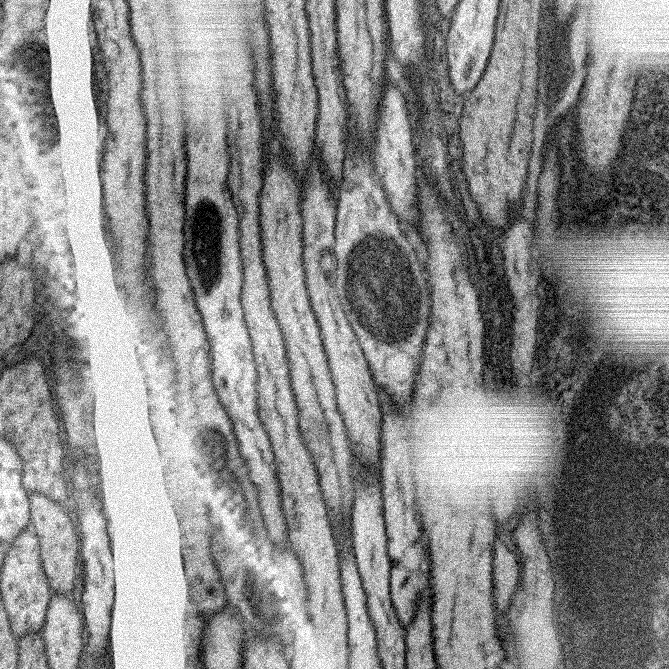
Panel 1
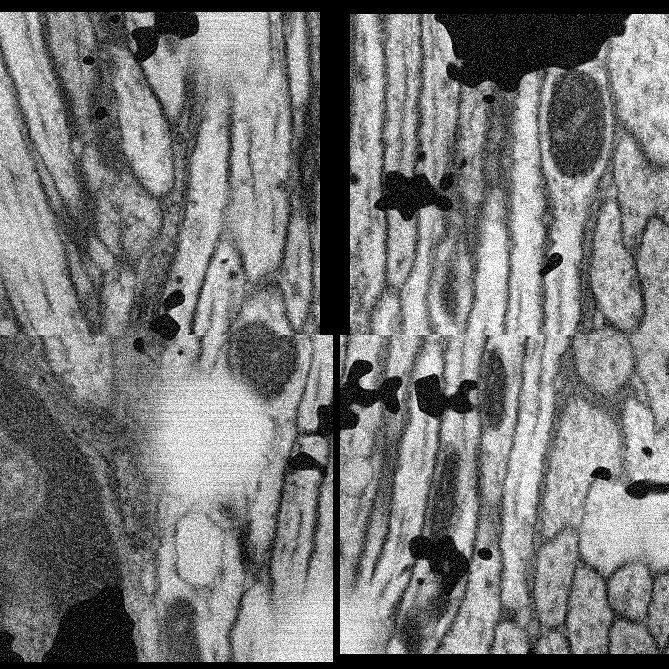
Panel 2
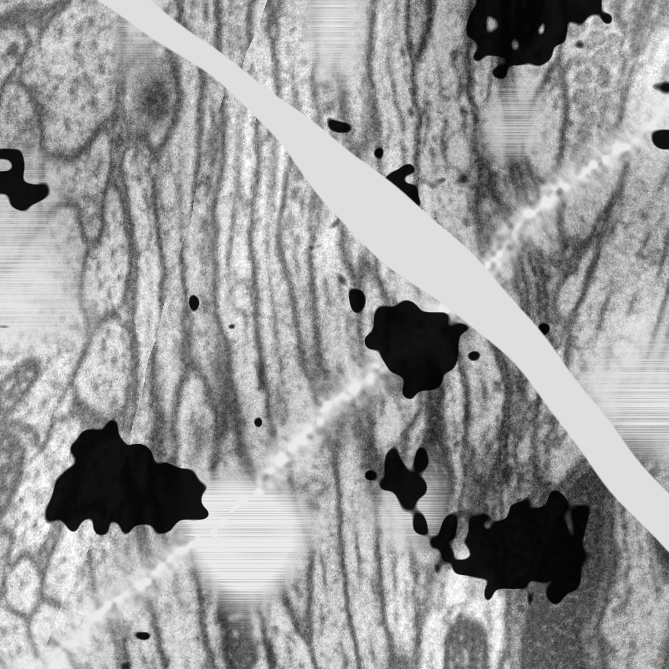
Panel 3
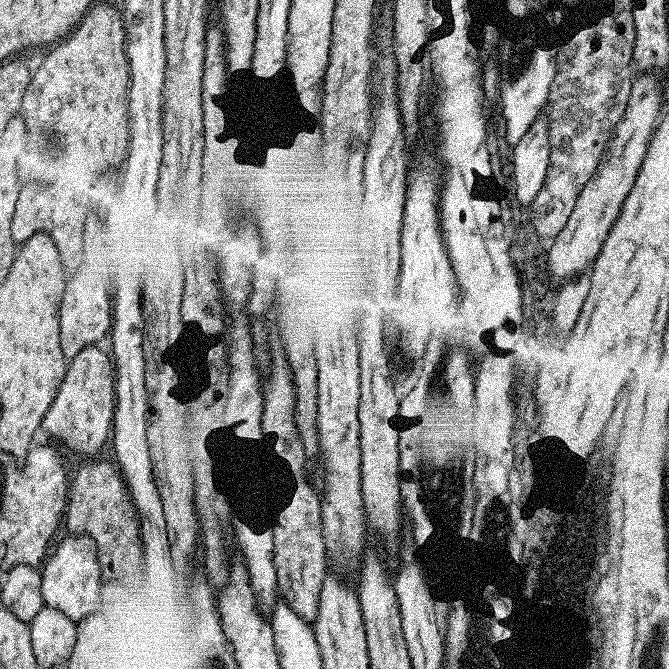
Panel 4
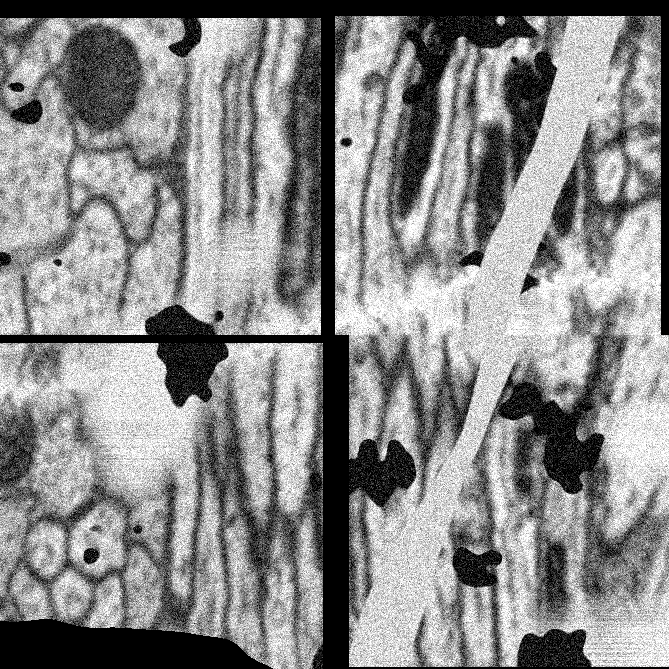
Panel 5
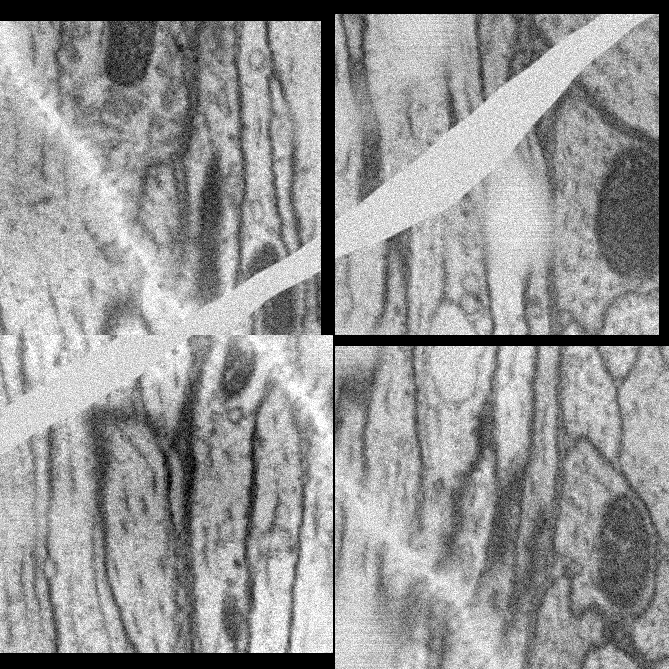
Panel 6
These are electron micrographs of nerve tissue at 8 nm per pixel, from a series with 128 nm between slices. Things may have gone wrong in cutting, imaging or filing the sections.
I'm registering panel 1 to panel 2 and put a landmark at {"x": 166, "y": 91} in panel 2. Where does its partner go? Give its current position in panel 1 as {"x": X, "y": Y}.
{"x": 445, "y": 9}

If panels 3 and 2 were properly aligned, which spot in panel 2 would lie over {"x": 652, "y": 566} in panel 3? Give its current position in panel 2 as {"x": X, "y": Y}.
{"x": 10, "y": 542}

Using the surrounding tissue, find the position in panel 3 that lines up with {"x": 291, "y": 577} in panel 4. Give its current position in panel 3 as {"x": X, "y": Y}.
{"x": 280, "y": 611}

